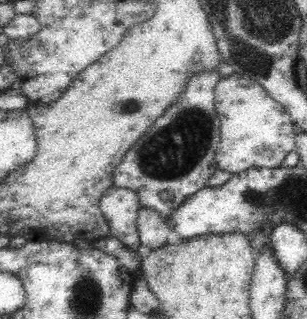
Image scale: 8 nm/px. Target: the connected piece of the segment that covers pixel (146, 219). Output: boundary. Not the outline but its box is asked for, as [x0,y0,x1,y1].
[137,207,171,250]

